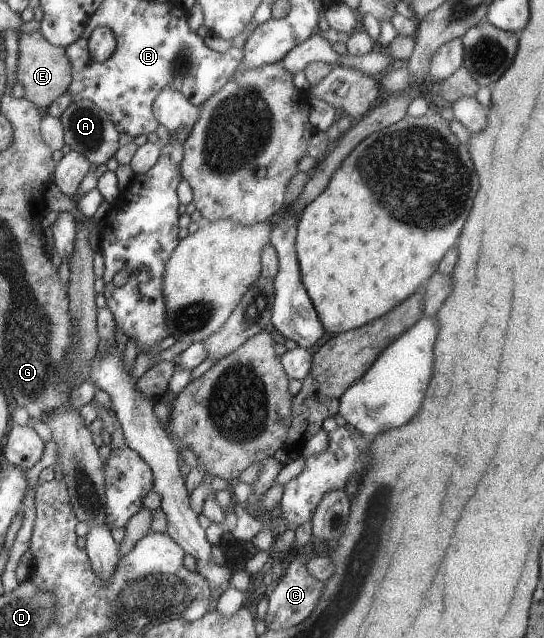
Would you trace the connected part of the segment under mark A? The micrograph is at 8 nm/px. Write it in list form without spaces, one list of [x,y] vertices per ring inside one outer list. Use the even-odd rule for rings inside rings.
[[[79,99],[71,101],[59,117],[63,129],[64,143],[72,151],[80,153],[92,165],[100,165],[112,157],[118,147],[119,133],[114,129],[108,116],[91,101]]]

